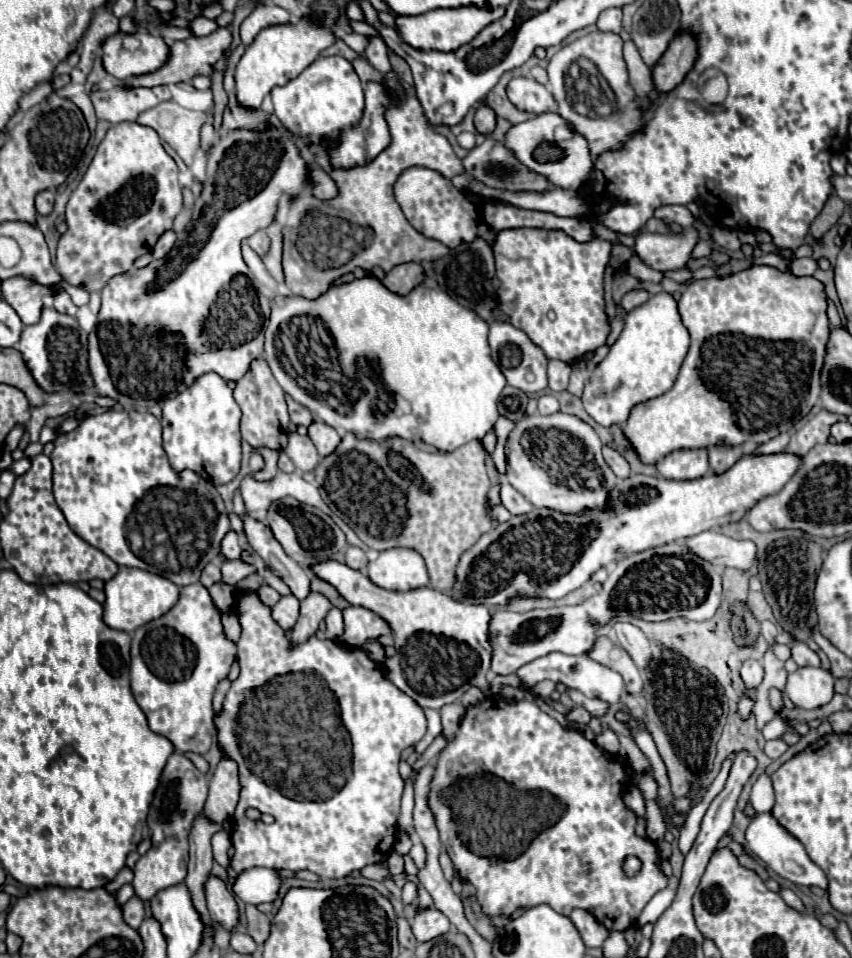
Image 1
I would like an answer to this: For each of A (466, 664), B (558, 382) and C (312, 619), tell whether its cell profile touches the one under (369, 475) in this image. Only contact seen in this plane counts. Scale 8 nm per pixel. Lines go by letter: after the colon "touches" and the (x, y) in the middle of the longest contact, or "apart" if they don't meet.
A: touches (438, 590)
B: apart
C: apart

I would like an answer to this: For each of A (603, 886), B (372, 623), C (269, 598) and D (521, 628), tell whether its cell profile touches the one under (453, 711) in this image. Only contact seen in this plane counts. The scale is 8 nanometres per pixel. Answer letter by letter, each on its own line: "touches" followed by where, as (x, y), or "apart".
A: touches (458, 726)
B: apart
C: apart
D: apart

